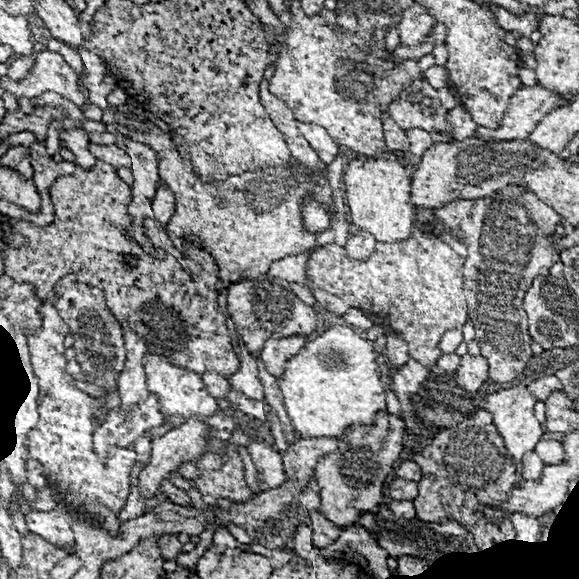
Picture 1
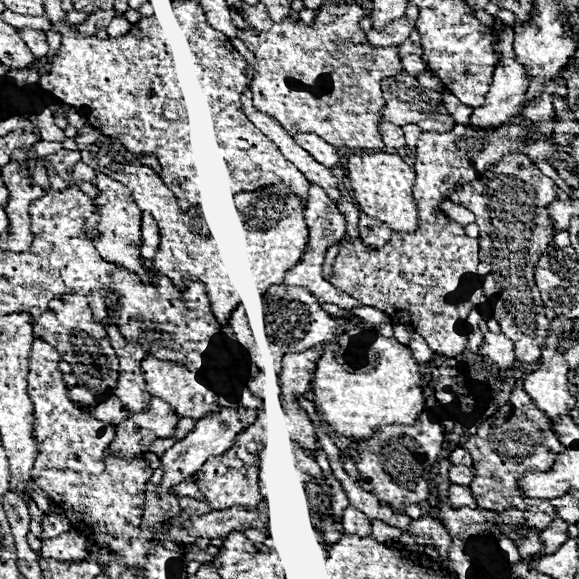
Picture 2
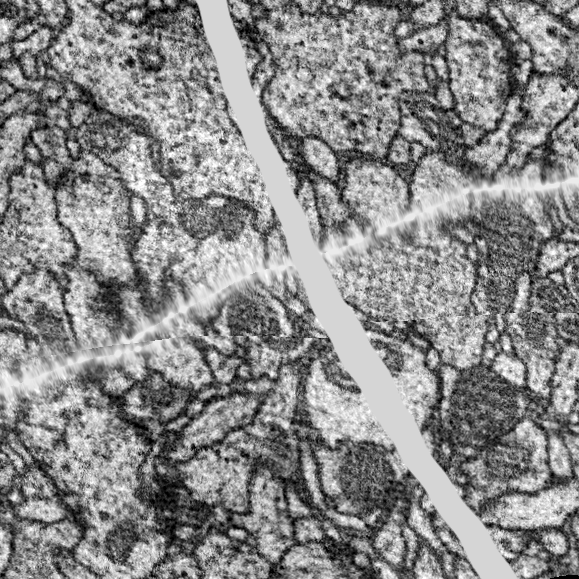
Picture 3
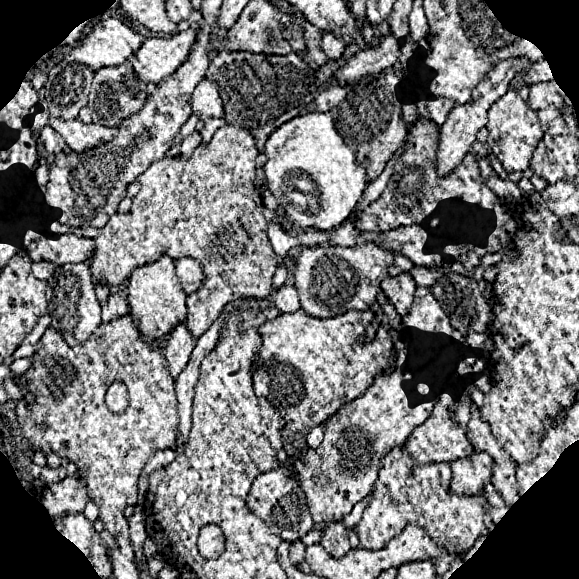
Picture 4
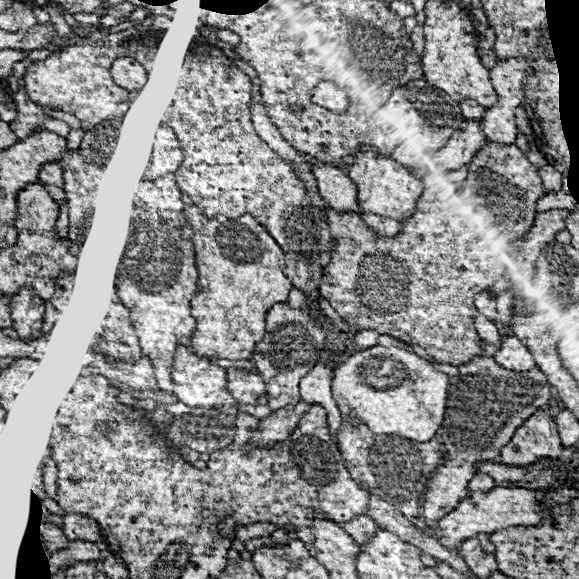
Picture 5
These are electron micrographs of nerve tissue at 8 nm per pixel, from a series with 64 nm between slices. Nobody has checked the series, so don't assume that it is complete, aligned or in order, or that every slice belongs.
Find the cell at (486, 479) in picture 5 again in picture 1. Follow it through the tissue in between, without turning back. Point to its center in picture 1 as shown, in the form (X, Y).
(401, 490)

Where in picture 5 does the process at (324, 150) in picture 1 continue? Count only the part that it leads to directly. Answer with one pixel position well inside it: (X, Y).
(340, 193)

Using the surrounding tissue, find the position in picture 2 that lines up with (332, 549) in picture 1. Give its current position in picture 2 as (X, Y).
(395, 545)

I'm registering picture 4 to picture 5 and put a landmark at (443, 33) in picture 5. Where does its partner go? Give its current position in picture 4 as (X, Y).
(0, 332)

